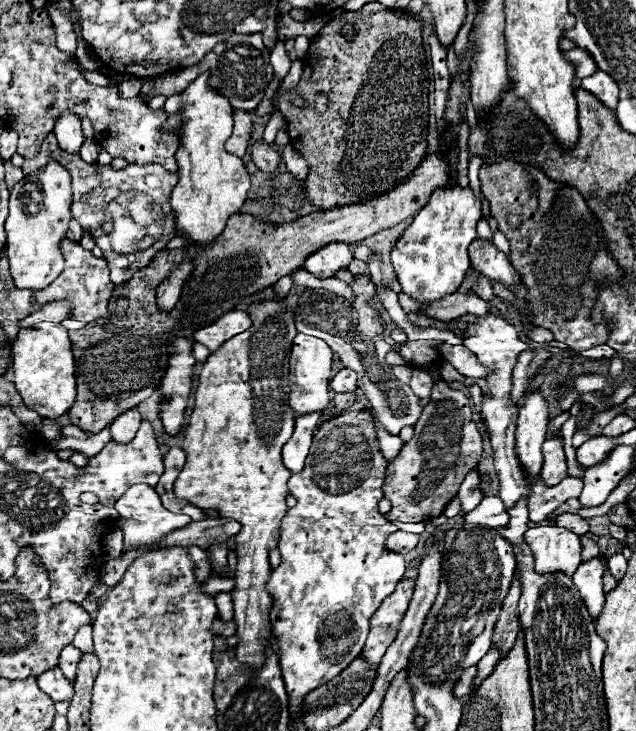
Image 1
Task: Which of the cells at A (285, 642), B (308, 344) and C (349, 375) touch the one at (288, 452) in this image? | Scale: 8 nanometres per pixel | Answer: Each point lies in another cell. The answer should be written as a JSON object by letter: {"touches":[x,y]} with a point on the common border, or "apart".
{"A":{"touches":[308,449]},"B":{"touches":[308,413]},"C":"apart"}

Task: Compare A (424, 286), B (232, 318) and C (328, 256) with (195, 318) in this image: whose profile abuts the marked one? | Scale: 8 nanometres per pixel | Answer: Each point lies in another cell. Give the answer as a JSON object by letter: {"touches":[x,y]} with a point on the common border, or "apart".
{"A":{"touches":[429,198]},"B":{"touches":[212,323]},"C":{"touches":[324,246]}}

